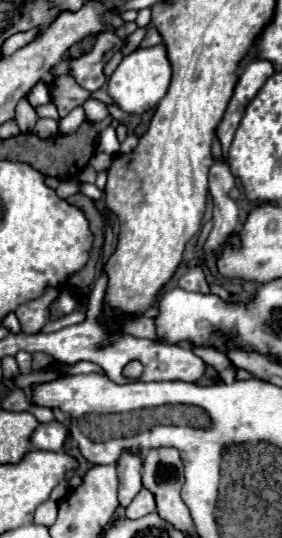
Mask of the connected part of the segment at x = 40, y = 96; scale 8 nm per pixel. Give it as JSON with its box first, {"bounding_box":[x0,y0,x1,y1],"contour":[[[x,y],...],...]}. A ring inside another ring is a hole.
{"bounding_box":[28,82,50,108],"contour":[[[38,82],[38,84],[28,92],[28,100],[30,100],[30,104],[32,104],[34,108],[40,106],[40,104],[48,104],[48,102],[50,102],[50,90],[48,90],[48,86],[42,84],[42,82]]]}

